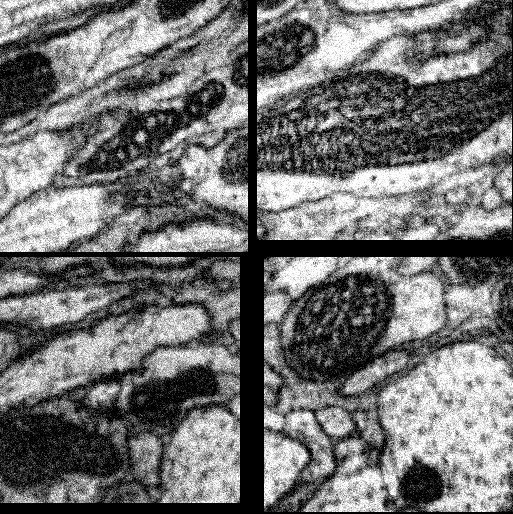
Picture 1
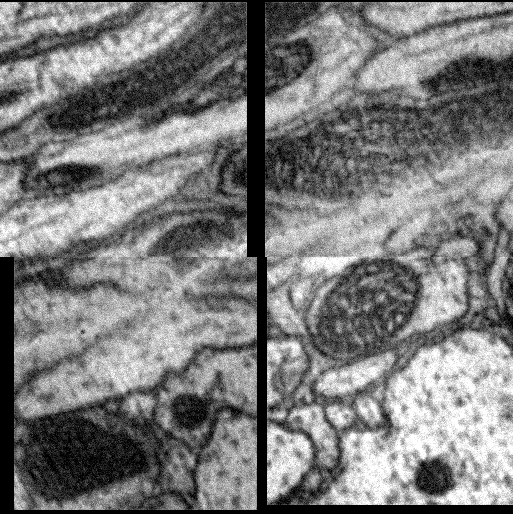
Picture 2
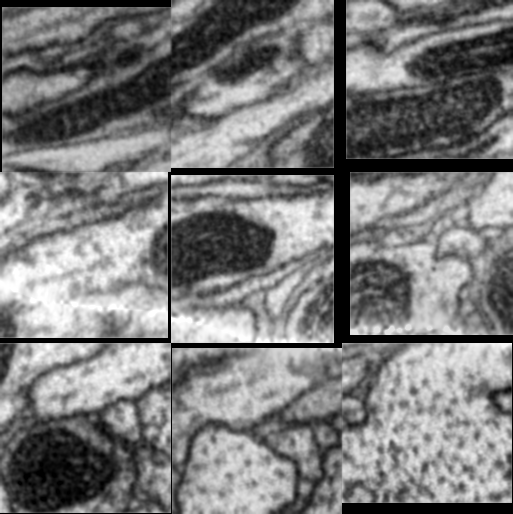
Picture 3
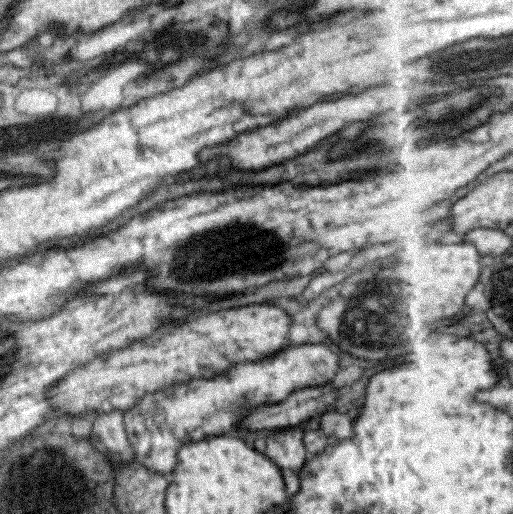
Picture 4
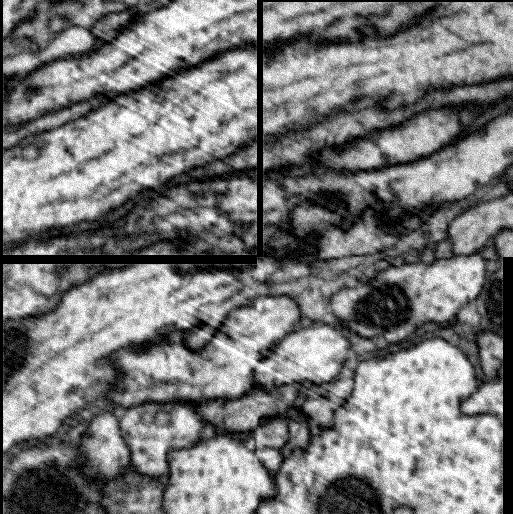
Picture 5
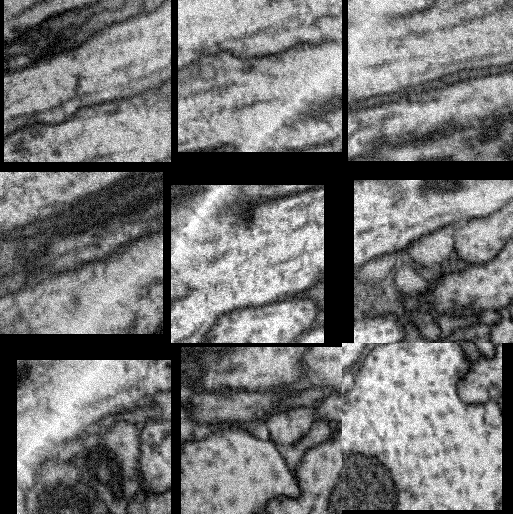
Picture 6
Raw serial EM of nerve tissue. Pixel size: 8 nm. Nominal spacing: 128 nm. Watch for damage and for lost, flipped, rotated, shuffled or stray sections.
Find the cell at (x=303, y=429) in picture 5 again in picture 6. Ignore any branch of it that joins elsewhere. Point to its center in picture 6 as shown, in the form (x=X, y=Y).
(x=319, y=433)

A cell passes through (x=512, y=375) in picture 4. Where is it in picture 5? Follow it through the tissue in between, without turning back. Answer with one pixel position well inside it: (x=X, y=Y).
(x=495, y=351)

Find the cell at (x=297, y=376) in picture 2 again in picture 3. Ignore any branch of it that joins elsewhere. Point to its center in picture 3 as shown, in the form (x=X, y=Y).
(x=239, y=393)

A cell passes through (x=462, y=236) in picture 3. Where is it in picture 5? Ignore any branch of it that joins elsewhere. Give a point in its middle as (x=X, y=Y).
(x=512, y=245)

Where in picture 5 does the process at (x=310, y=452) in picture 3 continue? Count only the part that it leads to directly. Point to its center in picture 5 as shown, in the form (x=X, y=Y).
(x=273, y=433)

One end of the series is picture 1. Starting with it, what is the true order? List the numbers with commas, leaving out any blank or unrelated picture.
1, 2, 3, 4, 5, 6

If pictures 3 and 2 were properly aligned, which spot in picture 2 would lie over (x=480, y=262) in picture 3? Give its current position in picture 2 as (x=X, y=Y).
(x=499, y=259)

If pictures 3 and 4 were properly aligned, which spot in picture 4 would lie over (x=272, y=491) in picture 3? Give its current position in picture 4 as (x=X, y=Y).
(x=265, y=493)

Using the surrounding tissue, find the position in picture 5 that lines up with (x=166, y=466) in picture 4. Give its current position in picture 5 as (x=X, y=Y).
(x=167, y=465)

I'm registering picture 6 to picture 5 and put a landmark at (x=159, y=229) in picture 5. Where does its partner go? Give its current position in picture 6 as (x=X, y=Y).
(x=141, y=230)

